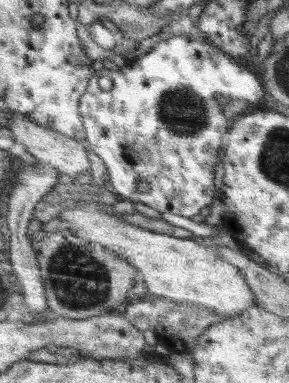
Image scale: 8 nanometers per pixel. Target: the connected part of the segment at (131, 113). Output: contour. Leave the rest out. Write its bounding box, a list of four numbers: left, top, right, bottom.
[79,34,266,219]

